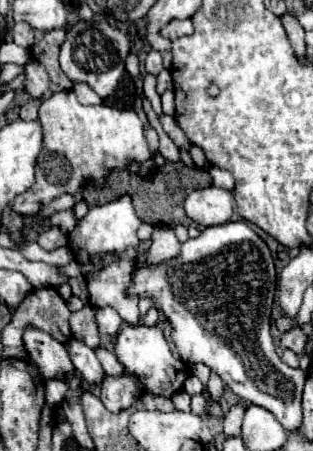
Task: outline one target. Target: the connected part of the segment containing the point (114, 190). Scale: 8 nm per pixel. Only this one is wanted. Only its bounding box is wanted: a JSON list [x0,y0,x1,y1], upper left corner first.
[82,161,210,227]

